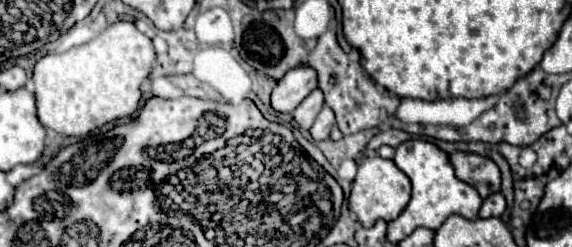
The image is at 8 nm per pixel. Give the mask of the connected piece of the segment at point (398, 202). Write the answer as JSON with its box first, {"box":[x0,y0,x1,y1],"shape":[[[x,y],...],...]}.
{"box":[349,157,411,227],"shape":[[[365,157],[359,163],[357,177],[353,181],[353,189],[349,195],[349,209],[357,215],[363,227],[371,227],[377,219],[383,221],[395,219],[409,203],[409,197],[411,197],[411,181],[401,169],[397,169],[393,161],[381,157]]]}

